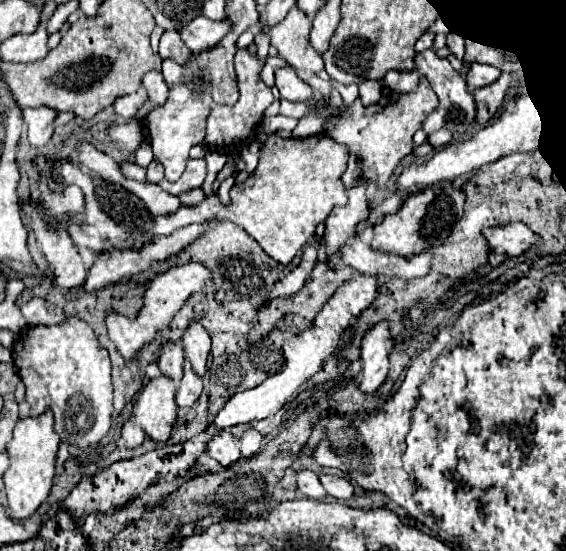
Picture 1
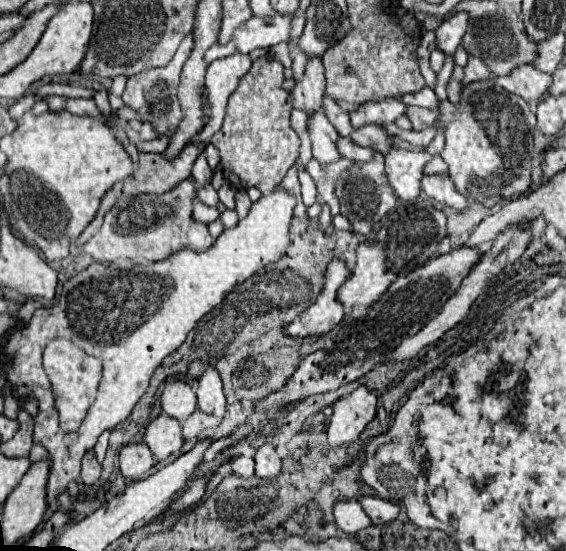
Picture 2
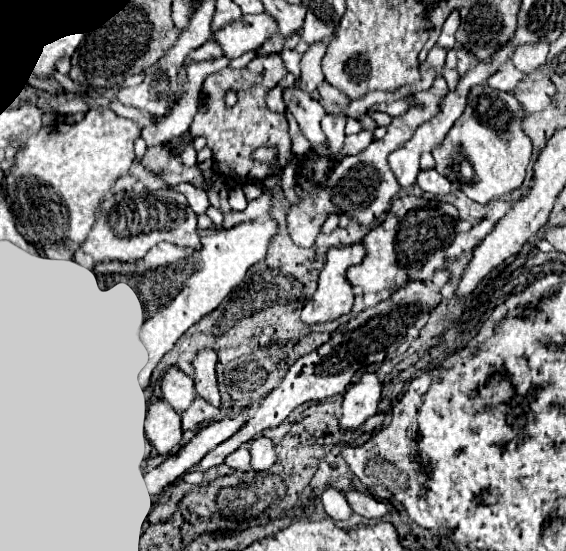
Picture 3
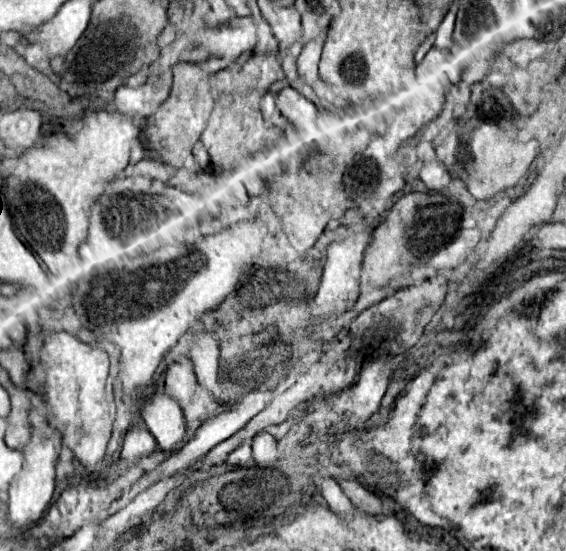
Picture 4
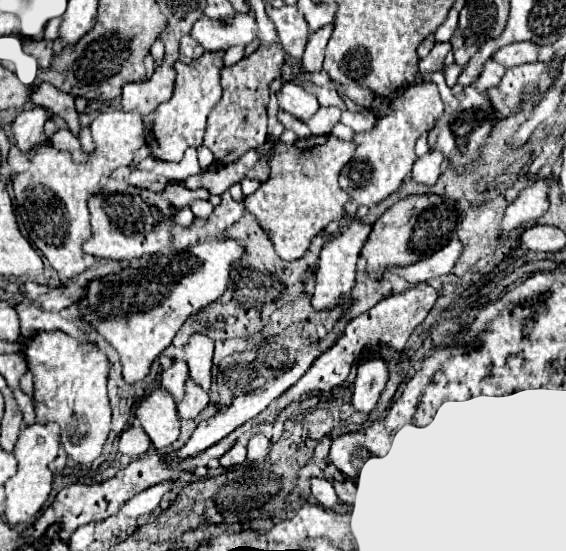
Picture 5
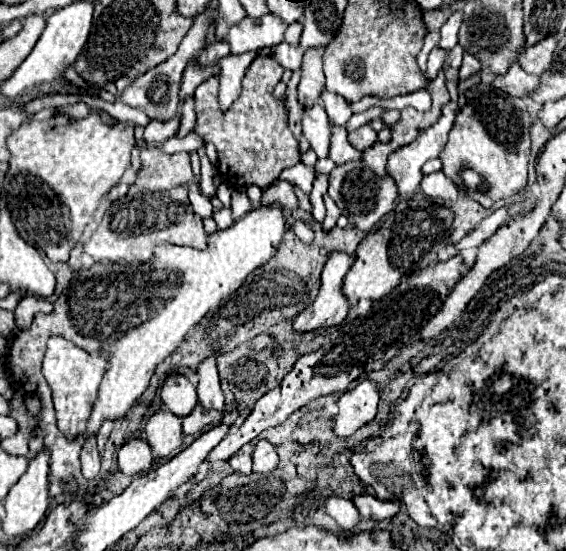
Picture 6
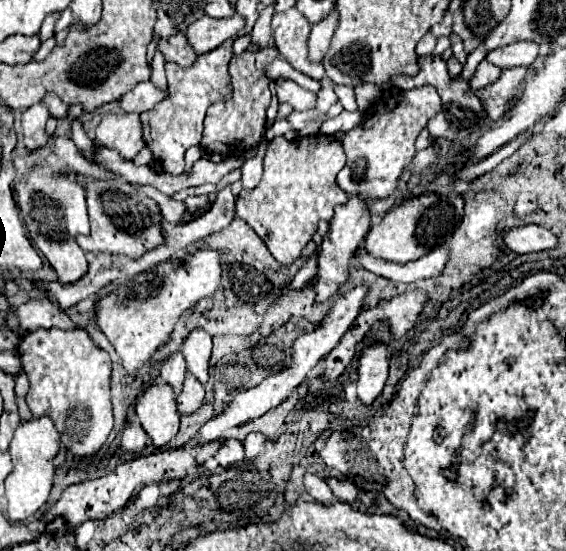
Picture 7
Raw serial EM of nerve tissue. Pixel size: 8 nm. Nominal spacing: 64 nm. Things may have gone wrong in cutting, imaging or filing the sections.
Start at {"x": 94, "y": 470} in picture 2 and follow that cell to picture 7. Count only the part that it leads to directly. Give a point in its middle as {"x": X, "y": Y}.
{"x": 70, "y": 378}

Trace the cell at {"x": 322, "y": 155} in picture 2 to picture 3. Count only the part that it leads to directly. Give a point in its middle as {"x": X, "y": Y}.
{"x": 308, "y": 113}

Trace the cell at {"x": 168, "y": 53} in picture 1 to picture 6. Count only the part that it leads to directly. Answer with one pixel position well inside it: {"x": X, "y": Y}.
{"x": 216, "y": 50}

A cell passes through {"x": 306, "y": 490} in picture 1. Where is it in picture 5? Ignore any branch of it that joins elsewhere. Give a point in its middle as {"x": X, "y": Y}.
{"x": 322, "y": 490}

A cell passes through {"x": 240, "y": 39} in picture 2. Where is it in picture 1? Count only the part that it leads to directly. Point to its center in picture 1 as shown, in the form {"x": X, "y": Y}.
{"x": 201, "y": 33}

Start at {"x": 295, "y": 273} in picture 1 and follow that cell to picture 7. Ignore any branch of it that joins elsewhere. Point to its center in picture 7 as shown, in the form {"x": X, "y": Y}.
{"x": 304, "y": 276}

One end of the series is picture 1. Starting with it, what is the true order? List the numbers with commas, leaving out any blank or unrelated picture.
1, 7, 5, 4, 3, 6, 2

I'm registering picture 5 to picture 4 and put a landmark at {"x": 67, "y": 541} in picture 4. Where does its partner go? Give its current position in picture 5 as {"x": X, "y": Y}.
{"x": 63, "y": 544}

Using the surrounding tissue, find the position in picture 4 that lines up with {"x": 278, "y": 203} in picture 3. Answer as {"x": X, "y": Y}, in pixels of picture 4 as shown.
{"x": 282, "y": 200}

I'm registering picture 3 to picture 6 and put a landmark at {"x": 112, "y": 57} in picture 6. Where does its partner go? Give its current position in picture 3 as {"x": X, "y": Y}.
{"x": 112, "y": 57}

